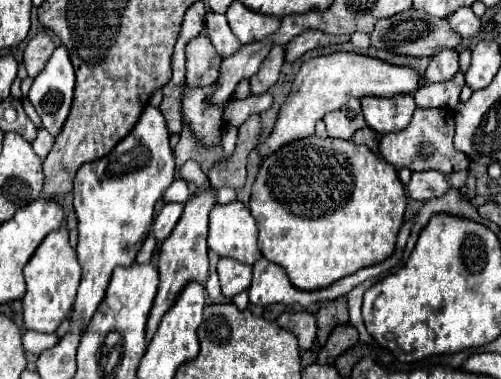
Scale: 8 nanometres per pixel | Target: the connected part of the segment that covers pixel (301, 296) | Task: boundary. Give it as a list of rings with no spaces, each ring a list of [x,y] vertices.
[[[258,259],[254,263],[254,279],[252,279],[252,285],[248,289],[250,293],[250,303],[256,303],[256,305],[270,305],[270,303],[284,303],[284,305],[290,305],[290,303],[300,303],[302,307],[314,303],[314,301],[328,301],[328,299],[336,299],[336,297],[342,297],[346,295],[348,291],[352,291],[356,285],[360,285],[362,281],[366,279],[372,279],[380,273],[386,273],[392,265],[388,261],[380,263],[380,265],[372,265],[372,267],[366,267],[364,271],[356,271],[356,275],[350,275],[348,279],[336,283],[336,287],[328,287],[328,291],[312,291],[312,293],[306,293],[306,291],[296,291],[296,287],[292,287],[288,283],[288,277],[284,275],[284,271],[280,271],[280,267],[276,267],[274,263],[268,263],[268,259]]]

